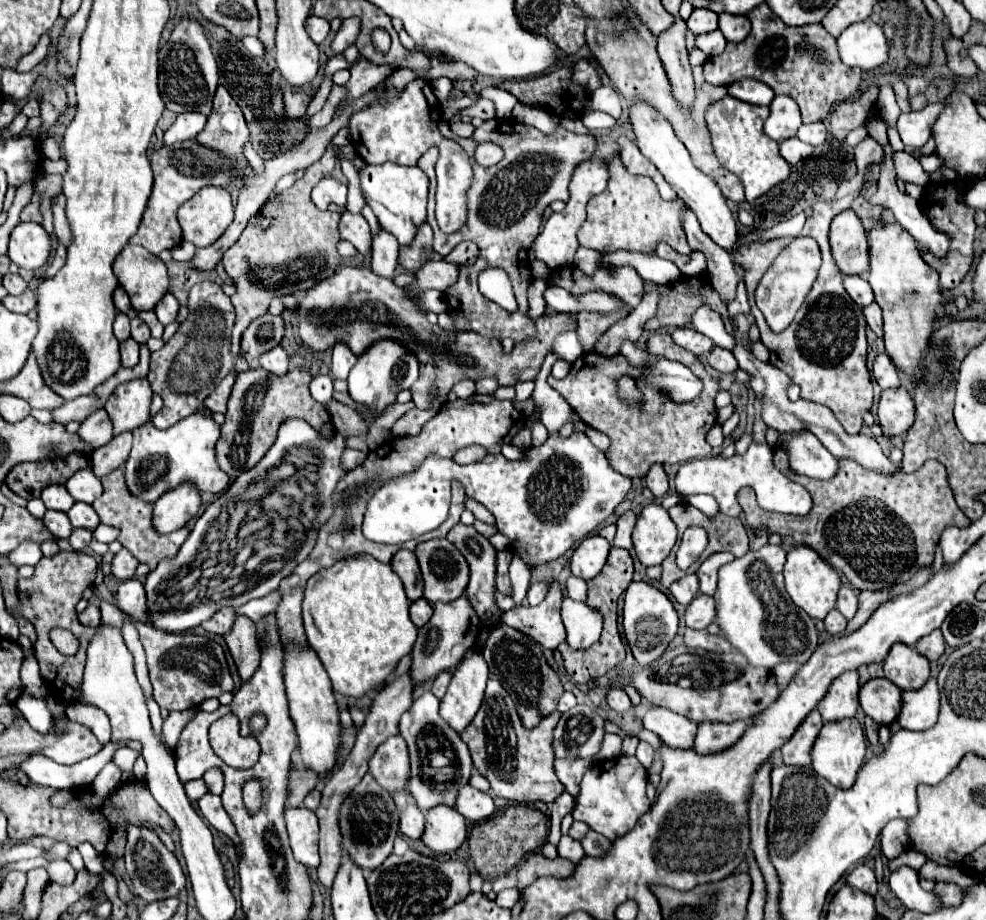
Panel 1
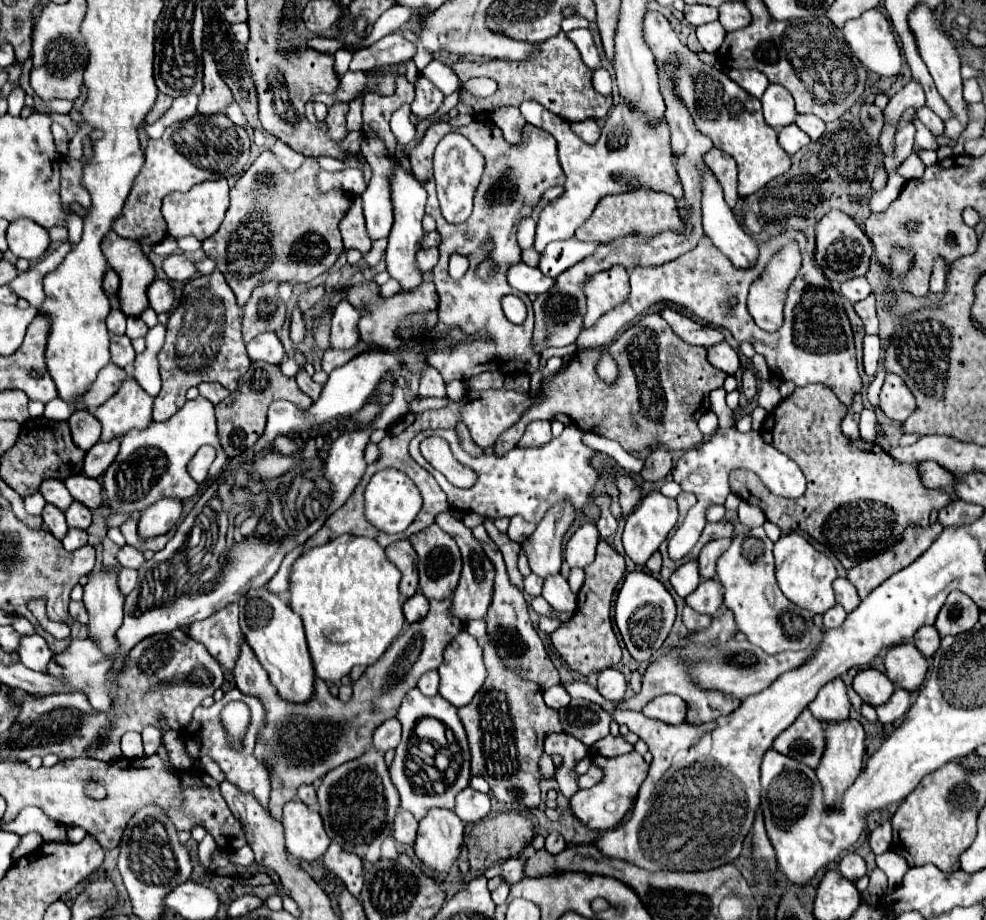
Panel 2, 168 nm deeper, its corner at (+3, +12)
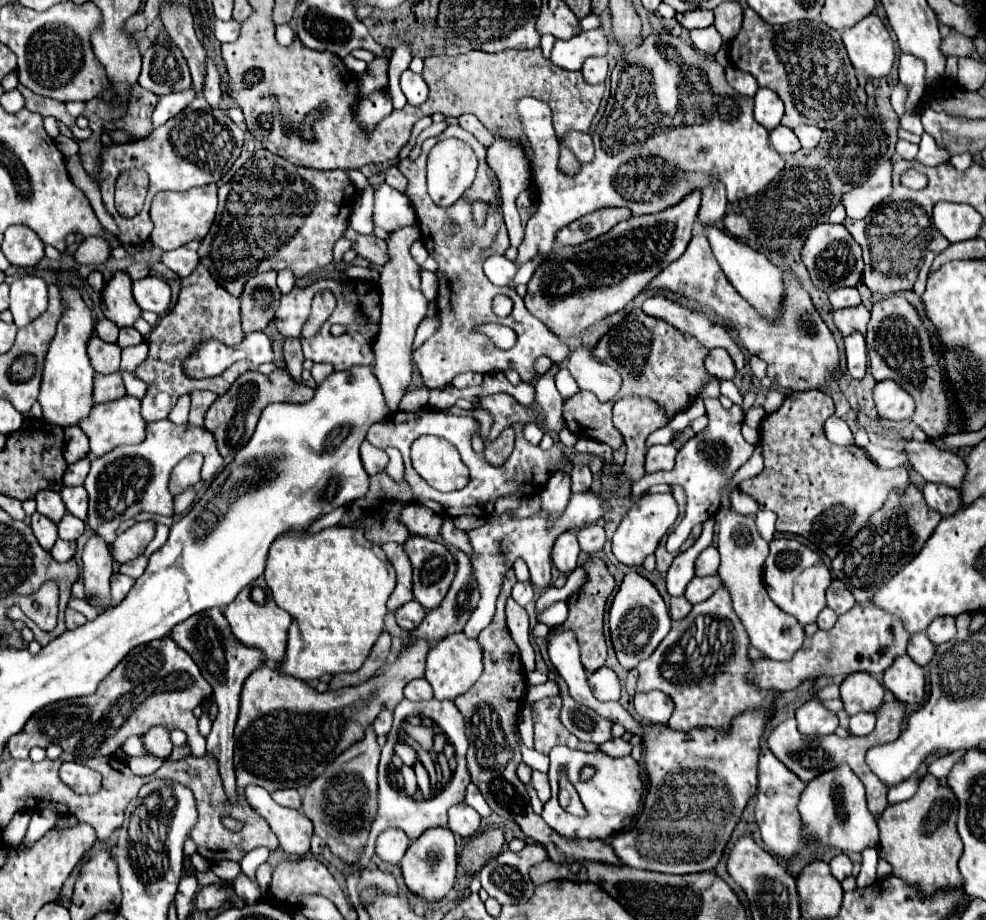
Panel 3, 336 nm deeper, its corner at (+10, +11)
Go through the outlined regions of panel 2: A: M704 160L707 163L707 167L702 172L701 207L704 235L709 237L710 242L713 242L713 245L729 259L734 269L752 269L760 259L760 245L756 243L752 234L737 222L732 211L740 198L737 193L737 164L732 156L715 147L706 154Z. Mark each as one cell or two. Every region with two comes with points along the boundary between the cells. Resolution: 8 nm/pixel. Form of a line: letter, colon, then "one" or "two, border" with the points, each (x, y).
A: two, border (707, 167), (718, 182), (723, 192), (725, 203), (731, 209)

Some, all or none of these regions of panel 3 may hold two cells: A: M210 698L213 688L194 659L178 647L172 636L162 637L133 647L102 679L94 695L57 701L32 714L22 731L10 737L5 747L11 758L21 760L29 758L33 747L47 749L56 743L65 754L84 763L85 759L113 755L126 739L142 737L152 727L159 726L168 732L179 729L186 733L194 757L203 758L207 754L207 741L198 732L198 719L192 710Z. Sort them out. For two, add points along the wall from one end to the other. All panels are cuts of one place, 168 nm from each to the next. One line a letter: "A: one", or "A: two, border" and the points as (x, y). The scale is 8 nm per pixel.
A: one

